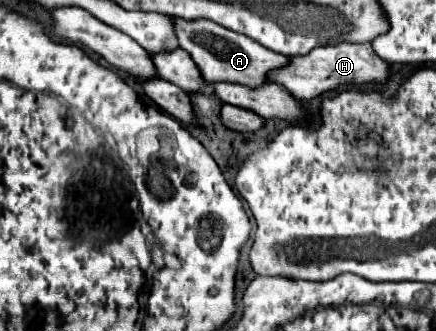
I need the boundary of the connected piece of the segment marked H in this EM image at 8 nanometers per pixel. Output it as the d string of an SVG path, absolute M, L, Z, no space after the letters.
M339 43L333 47L315 47L307 55L295 55L291 57L289 65L271 71L269 79L273 83L279 83L289 89L291 95L295 95L301 101L311 101L327 91L335 91L339 87L361 87L369 83L387 83L391 75L389 63L385 63L369 43L365 45L351 45L351 43Z

